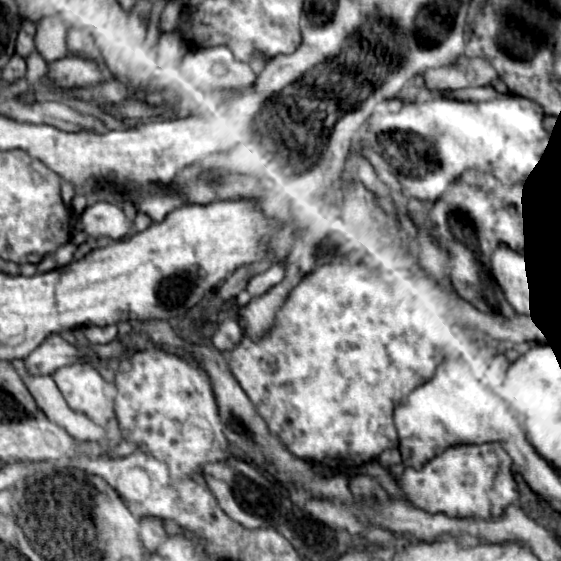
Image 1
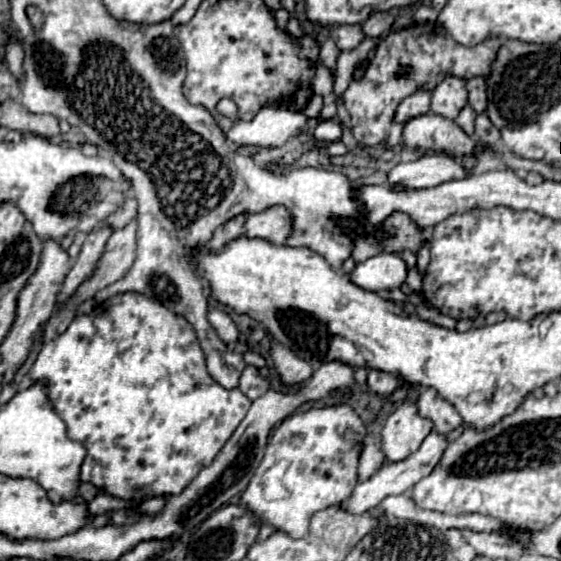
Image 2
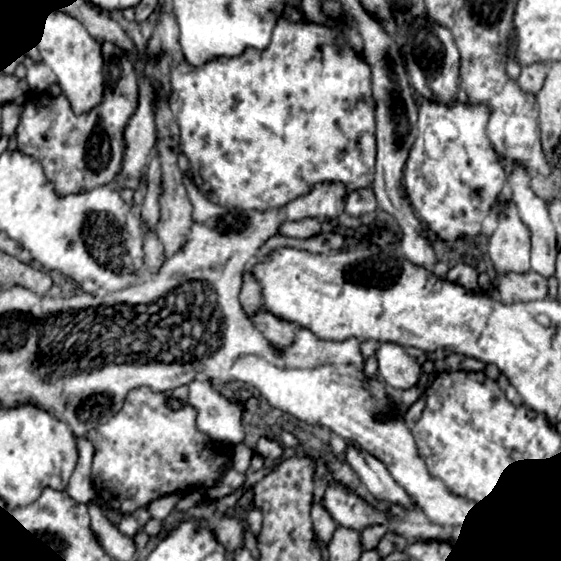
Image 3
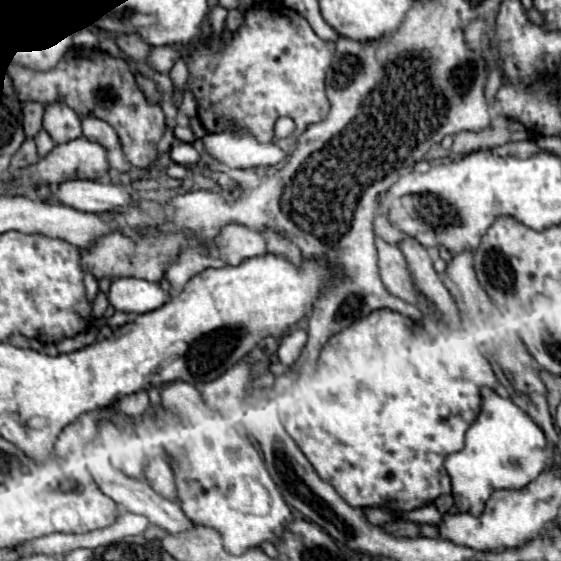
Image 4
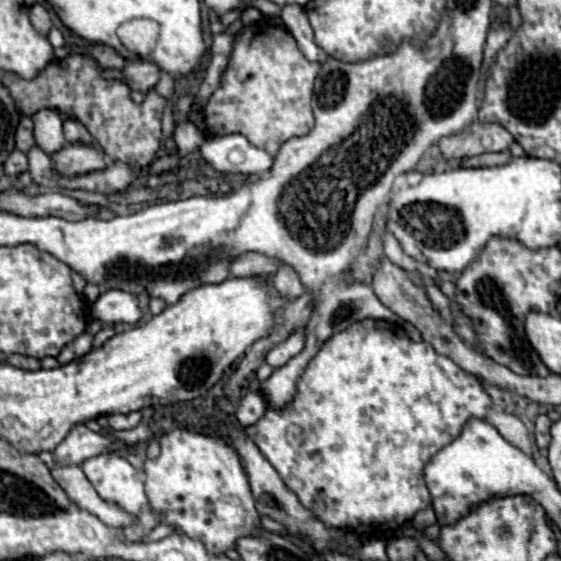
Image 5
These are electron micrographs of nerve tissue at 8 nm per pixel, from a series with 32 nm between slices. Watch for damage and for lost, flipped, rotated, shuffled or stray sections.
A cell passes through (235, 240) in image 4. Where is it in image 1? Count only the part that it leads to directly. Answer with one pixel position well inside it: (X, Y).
(233, 188)

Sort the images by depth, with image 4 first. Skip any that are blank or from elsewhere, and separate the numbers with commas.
4, 2, 3, 1, 5

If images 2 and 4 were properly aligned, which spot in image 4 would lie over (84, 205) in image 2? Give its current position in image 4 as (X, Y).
(428, 221)

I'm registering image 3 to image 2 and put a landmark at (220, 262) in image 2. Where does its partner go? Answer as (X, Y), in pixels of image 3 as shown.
(261, 277)

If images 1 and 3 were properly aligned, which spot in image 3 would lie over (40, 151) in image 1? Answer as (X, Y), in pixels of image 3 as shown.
(414, 462)

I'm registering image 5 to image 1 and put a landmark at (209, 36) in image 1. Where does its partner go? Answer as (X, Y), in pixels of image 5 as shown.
(222, 125)

